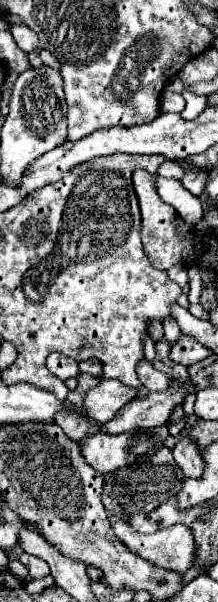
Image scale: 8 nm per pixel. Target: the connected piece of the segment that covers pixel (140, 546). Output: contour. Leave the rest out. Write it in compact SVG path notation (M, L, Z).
M112 521L110 527L132 553L152 561L160 569L184 573L192 565L192 531L184 525L160 529L150 535L132 533L124 521Z

